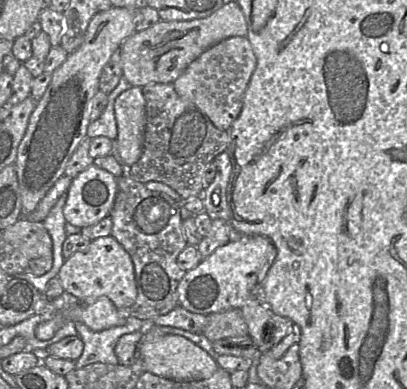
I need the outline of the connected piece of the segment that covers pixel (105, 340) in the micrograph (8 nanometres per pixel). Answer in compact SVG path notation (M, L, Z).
M130 316L124 325L102 331L93 331L82 322L74 322L74 325L77 336L80 337L84 344L82 354L75 361L75 369L81 369L98 362L112 365L119 364L115 354L115 346L119 338L134 331L141 331L143 334L148 323Z

